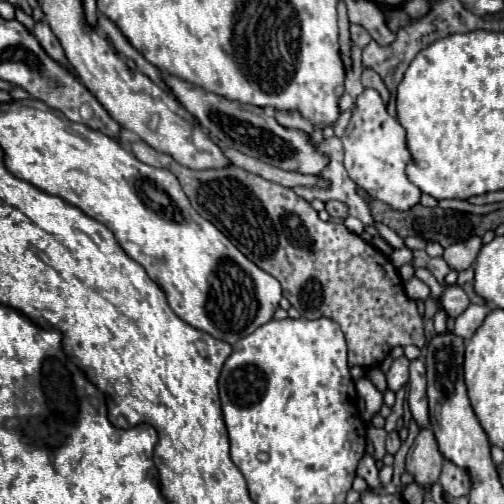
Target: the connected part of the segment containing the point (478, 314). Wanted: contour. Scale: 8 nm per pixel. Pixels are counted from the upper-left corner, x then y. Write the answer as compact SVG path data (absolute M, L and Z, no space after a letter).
M471 304L463 314L455 318L454 334L469 340L475 334L475 330L483 324L483 320L489 312L491 312L491 306L487 306L487 304L483 304L483 306Z

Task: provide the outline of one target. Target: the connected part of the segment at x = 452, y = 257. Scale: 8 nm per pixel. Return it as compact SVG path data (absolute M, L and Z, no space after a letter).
M471 236L471 238L465 240L465 242L451 244L451 246L445 250L443 258L447 260L447 264L449 264L453 270L461 272L461 270L469 268L469 266L475 262L481 246L483 246L483 240L481 240L479 236Z

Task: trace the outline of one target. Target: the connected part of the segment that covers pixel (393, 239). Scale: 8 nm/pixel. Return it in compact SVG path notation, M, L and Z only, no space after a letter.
M377 224L375 228L377 228L377 232L379 232L393 248L401 248L401 246L403 246L403 240L401 240L391 228L387 228L387 226L383 226L383 224Z

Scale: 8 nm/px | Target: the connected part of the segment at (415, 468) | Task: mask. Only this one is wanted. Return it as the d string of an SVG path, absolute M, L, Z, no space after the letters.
M421 430L407 454L405 470L425 492L429 492L431 486L439 482L441 466L443 466L443 454L439 452L433 432Z

